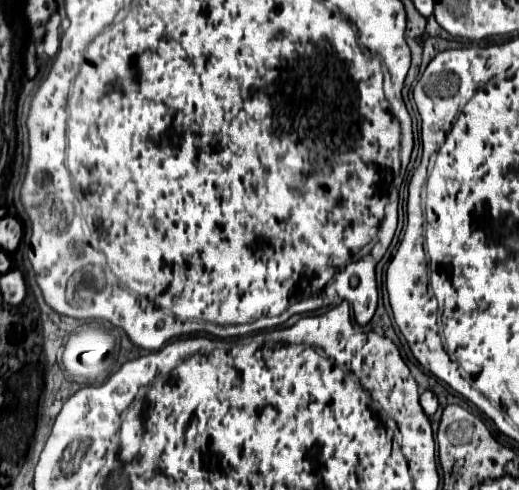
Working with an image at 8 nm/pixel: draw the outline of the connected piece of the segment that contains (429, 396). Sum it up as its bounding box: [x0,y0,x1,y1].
[420,391,438,415]

